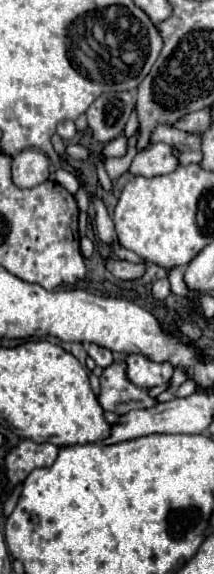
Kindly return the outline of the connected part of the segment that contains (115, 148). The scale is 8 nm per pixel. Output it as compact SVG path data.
M121 134L121 136L117 136L117 138L113 138L113 142L107 142L105 144L105 148L102 150L101 156L105 158L109 158L109 156L123 156L127 152L127 140L125 140L125 136Z

